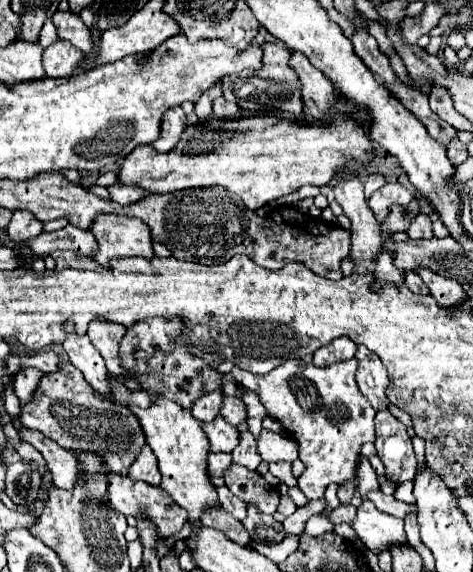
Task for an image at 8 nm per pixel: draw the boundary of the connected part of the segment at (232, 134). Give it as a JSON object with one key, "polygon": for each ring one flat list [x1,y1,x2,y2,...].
{"polygon":[[343,115,337,117,327,127,321,125,305,125,289,119,279,117,243,117,231,121,203,121,197,127,187,127,187,137,179,141,175,149,169,153,159,153,151,145,135,147,121,163,117,173,117,183,121,185,139,185,147,193,175,193,191,187,211,187,223,185,227,191,239,195,247,209,259,209,265,203,279,199,281,195,293,193,303,185,327,185,329,179,335,175,335,169,349,167,351,159,357,163,369,163,371,159,371,143,365,131,353,121]]}

